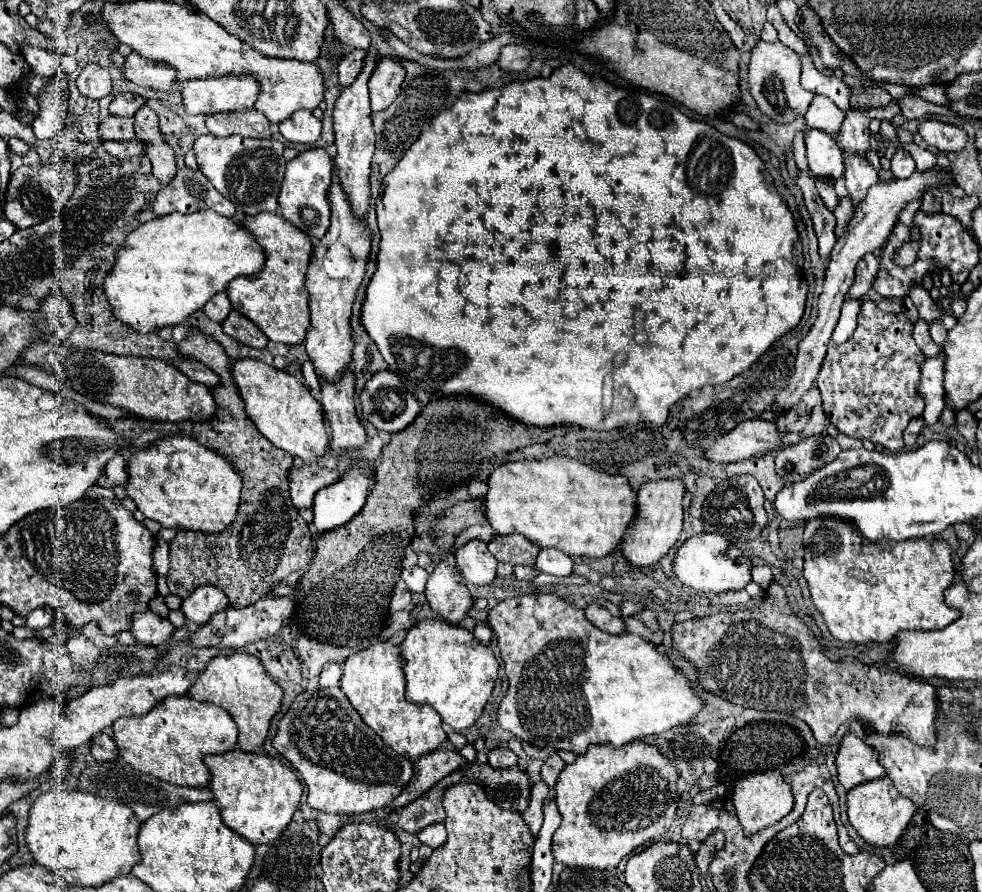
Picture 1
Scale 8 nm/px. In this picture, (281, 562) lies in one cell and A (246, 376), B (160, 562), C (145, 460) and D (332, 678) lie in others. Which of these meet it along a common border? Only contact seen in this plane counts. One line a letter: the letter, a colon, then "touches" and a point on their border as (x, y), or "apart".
A: touches (251, 419)
B: touches (169, 561)
C: touches (240, 490)
D: apart

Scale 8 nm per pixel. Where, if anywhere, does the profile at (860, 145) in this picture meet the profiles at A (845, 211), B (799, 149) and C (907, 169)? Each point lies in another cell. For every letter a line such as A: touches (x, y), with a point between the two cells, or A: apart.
A: apart
B: apart
C: apart

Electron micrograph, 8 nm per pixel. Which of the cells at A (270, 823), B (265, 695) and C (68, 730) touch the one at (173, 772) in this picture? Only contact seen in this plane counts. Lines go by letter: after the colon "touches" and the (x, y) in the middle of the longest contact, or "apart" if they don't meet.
A: touches (207, 765)
B: touches (223, 708)
C: touches (148, 710)

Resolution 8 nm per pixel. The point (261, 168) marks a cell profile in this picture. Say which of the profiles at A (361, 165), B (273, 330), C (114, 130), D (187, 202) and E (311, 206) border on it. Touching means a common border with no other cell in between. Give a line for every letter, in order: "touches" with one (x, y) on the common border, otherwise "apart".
A: apart
B: touches (259, 212)
C: apart
D: touches (218, 191)
E: touches (280, 186)

